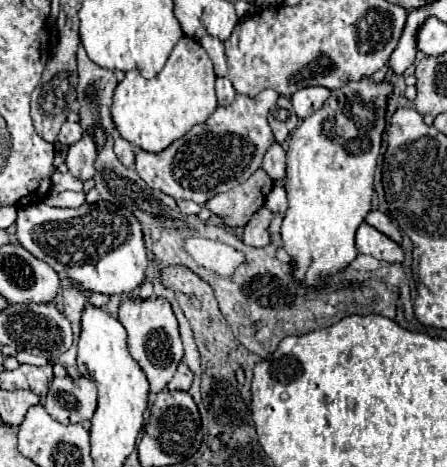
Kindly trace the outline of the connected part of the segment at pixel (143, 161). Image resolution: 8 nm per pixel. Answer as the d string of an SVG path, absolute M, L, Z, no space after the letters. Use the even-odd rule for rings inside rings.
M265 90L253 98L237 94L229 108L217 108L205 124L193 126L183 138L175 140L165 150L151 154L141 148L135 150L135 170L153 190L161 190L173 198L193 200L205 204L219 192L245 182L263 162L267 148L275 142L267 124L269 108L277 102L279 94ZM221 140L221 150L219 150Z

